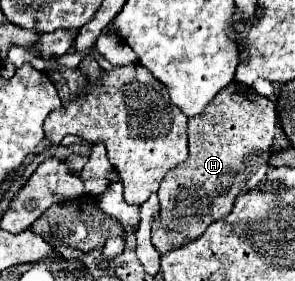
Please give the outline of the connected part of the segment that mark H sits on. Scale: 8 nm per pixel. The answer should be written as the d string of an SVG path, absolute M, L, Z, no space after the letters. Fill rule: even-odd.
M238 81L226 85L208 103L204 113L188 119L190 155L164 177L158 189L162 225L170 231L186 233L192 241L210 223L224 219L232 211L240 191L256 189L264 183L274 133L274 103Z

